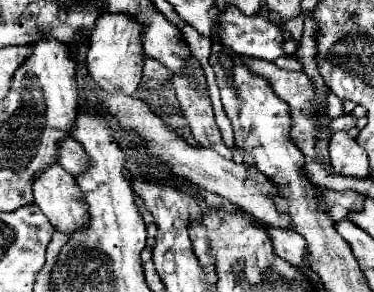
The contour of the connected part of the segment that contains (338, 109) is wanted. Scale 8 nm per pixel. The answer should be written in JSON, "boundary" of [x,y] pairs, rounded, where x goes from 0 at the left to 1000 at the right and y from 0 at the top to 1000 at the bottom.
{"boundary":[[[880,322],[880,329],[874,329],[874,349],[880,349],[880,397],[885,397],[885,404],[901,404],[901,397],[917,397],[917,390],[922,390],[922,356],[917,356],[917,342],[906,342],[901,329]]]}

